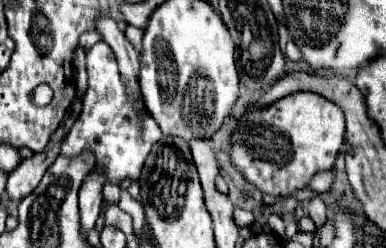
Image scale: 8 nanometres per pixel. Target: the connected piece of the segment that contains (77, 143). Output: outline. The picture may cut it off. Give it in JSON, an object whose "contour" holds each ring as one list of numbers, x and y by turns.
{"contour":[[105,41,95,43,87,51,87,73,89,73,89,91,83,101,83,111,73,123,67,137,63,139,61,153,65,153,67,157,77,157,85,147,91,147,95,151,97,163,105,165,109,183,119,185,127,177,137,181,145,157,149,155,151,147,161,139,163,133,149,113,145,111,137,113,135,107,129,103,125,85,119,75,115,53]]}

